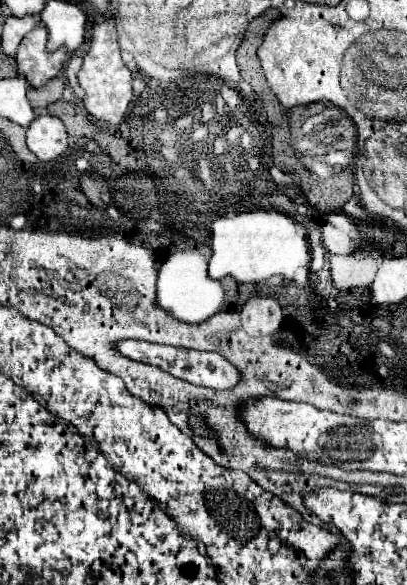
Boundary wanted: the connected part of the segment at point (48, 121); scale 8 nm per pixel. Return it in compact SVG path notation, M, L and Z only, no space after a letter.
M53 115L35 117L27 129L27 147L41 161L59 157L67 149L67 131L63 121Z

